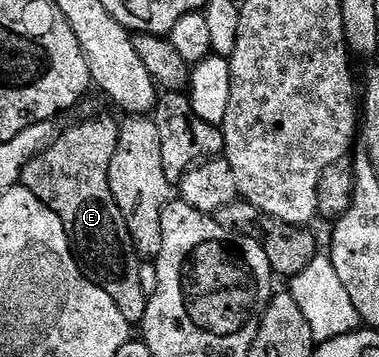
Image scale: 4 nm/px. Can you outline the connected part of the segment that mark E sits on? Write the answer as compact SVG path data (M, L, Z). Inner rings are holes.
M108 116L88 120L85 124L76 124L65 132L63 129L40 155L33 156L32 161L24 167L24 173L20 175L20 184L26 190L30 190L30 194L34 194L34 198L42 201L47 208L54 210L58 218L62 218L62 226L72 244L72 254L76 258L76 263L83 268L84 275L90 282L106 290L114 306L118 306L122 318L126 318L128 324L136 326L143 321L148 305L148 296L139 286L139 268L142 260L136 255L136 248L126 230L126 218L122 218L122 210L118 210L118 202L114 202L114 194L108 181L110 158L114 158L119 137L120 124Z

